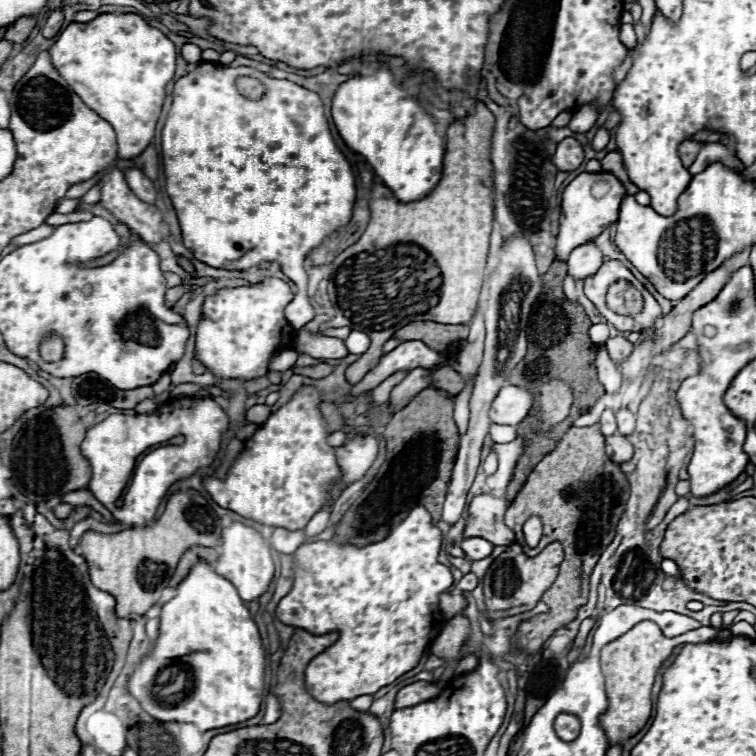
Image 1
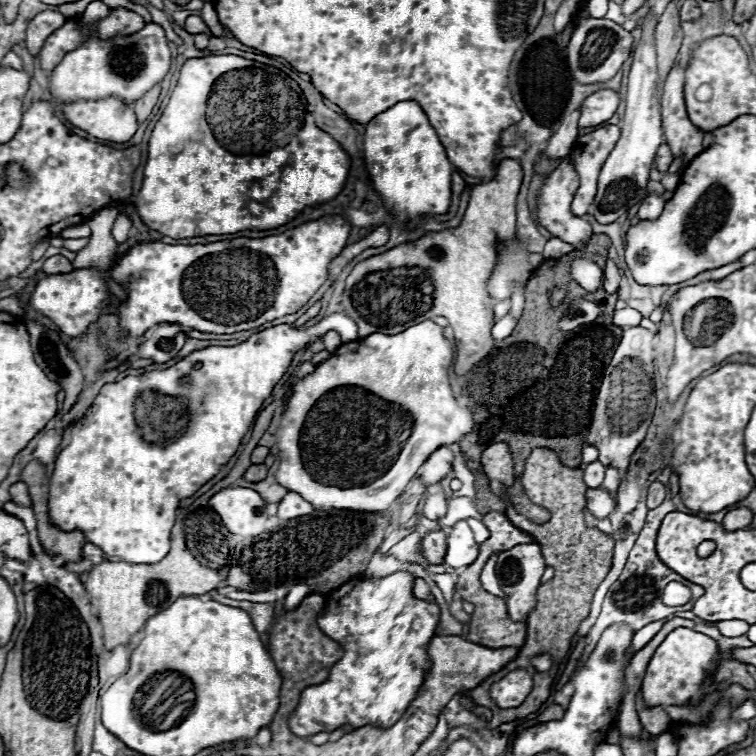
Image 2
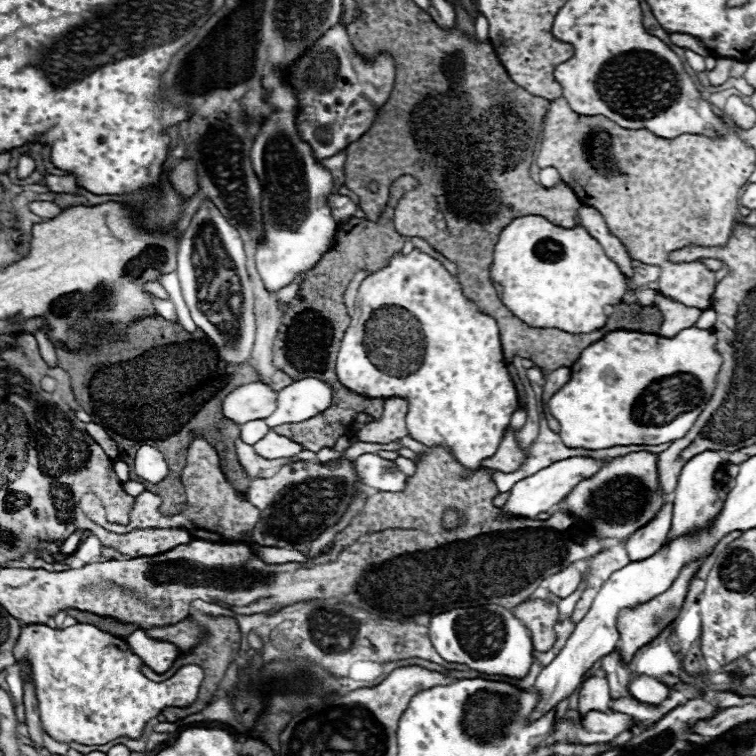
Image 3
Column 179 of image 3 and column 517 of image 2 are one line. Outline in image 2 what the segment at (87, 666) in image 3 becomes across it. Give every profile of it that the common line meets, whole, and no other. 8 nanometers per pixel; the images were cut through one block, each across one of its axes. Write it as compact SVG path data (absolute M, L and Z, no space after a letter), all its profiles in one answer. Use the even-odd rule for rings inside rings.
M516 670L490 686L490 698L498 708L518 708L532 690L532 678L526 670Z

